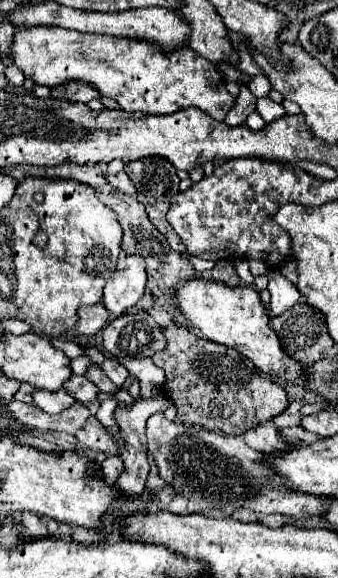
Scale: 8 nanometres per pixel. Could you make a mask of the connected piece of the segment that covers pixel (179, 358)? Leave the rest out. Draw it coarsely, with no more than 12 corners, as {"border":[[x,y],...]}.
{"border":[[161,327],[177,421],[243,435],[287,409],[239,351]]}

